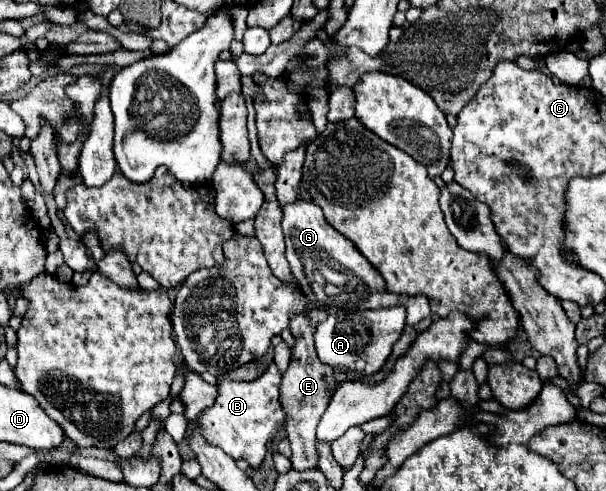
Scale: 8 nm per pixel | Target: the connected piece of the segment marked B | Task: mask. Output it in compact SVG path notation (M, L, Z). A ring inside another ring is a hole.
M270 364L262 376L250 382L222 380L218 384L216 402L198 420L202 436L210 444L222 448L234 460L242 458L254 466L262 464L268 450L268 442L284 426L284 408L278 400L280 380L282 374L276 364Z

